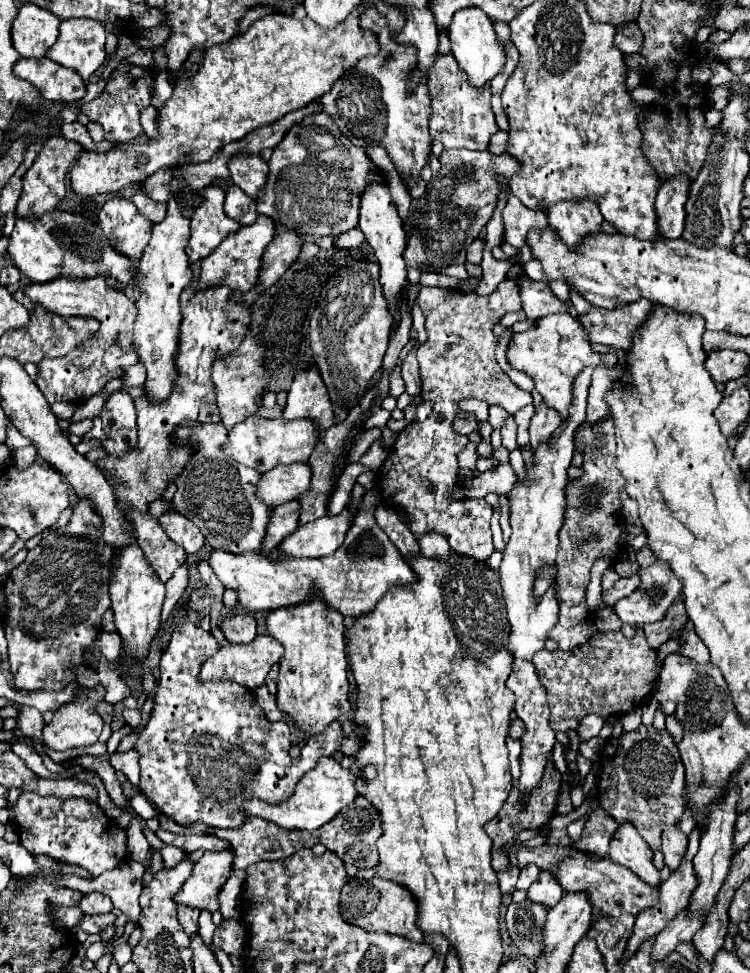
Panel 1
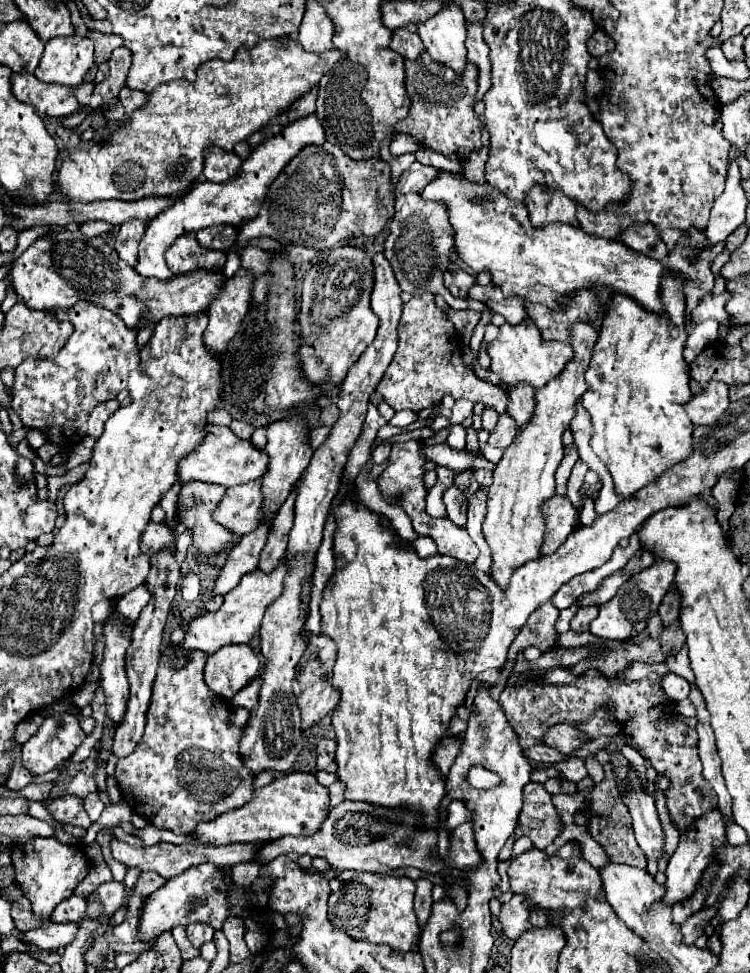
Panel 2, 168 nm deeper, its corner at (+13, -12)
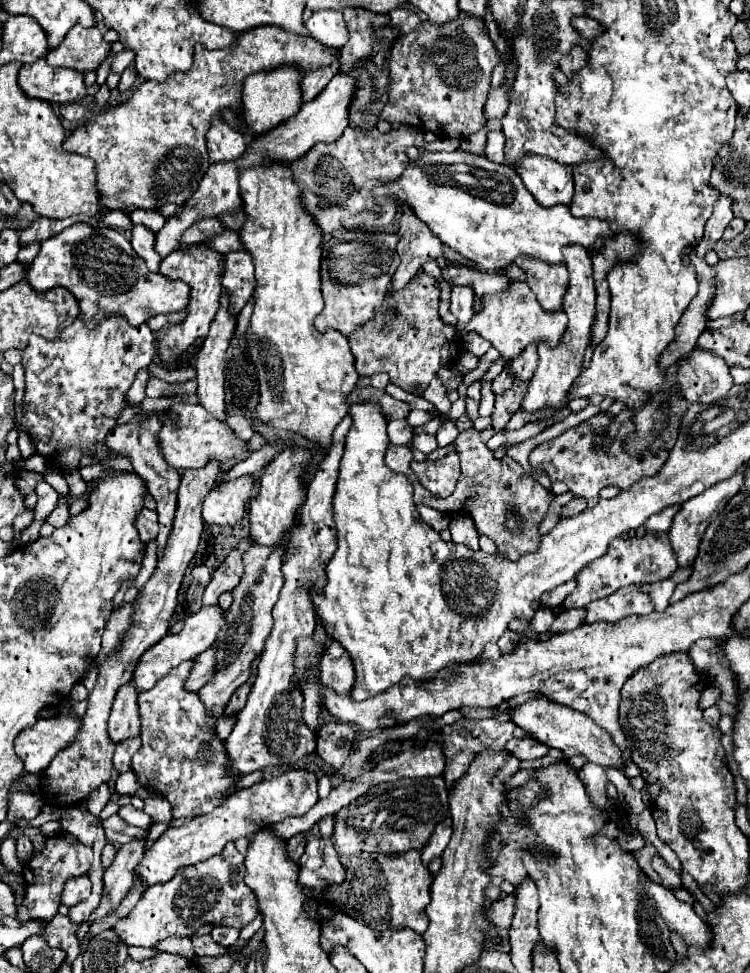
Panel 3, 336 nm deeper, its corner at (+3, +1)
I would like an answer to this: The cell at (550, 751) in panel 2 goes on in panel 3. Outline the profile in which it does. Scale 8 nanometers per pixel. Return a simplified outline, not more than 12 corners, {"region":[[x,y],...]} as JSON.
{"region":[[511,738],[505,750],[519,760],[547,756],[549,748],[533,738]]}

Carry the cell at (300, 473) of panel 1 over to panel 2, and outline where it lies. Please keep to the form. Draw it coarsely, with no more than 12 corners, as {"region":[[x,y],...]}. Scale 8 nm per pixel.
{"region":[[261,481],[229,487],[213,517],[239,537],[263,521]]}

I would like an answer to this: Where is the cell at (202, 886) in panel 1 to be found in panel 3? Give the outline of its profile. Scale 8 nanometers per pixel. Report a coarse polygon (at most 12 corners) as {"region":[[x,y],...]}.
{"region":[[243,854],[149,886],[111,930],[153,948],[203,924],[241,930],[259,914]]}

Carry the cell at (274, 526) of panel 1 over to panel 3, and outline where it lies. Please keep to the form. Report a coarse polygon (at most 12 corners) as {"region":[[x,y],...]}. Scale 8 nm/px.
{"region":[[245,538],[215,570],[203,594],[213,606],[223,592],[231,592],[243,576],[243,552],[251,546]]}

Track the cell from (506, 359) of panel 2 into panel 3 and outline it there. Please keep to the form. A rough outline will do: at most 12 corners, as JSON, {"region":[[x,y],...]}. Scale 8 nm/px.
{"region":[[525,282],[481,296],[459,332],[513,360],[529,342],[557,346],[563,312],[545,312]]}

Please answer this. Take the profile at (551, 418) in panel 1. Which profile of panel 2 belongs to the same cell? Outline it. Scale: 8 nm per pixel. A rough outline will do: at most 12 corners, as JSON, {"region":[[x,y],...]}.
{"region":[[509,387],[507,413],[517,427],[531,423],[535,389]]}

